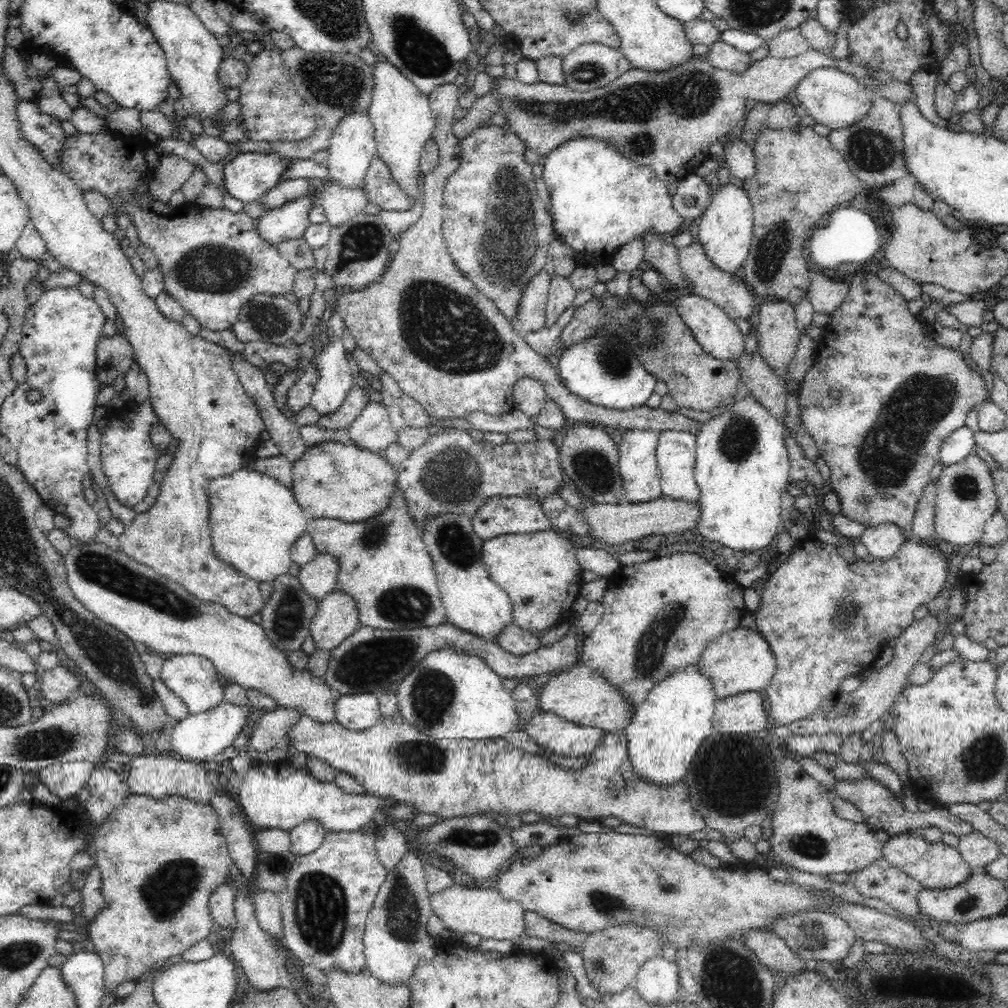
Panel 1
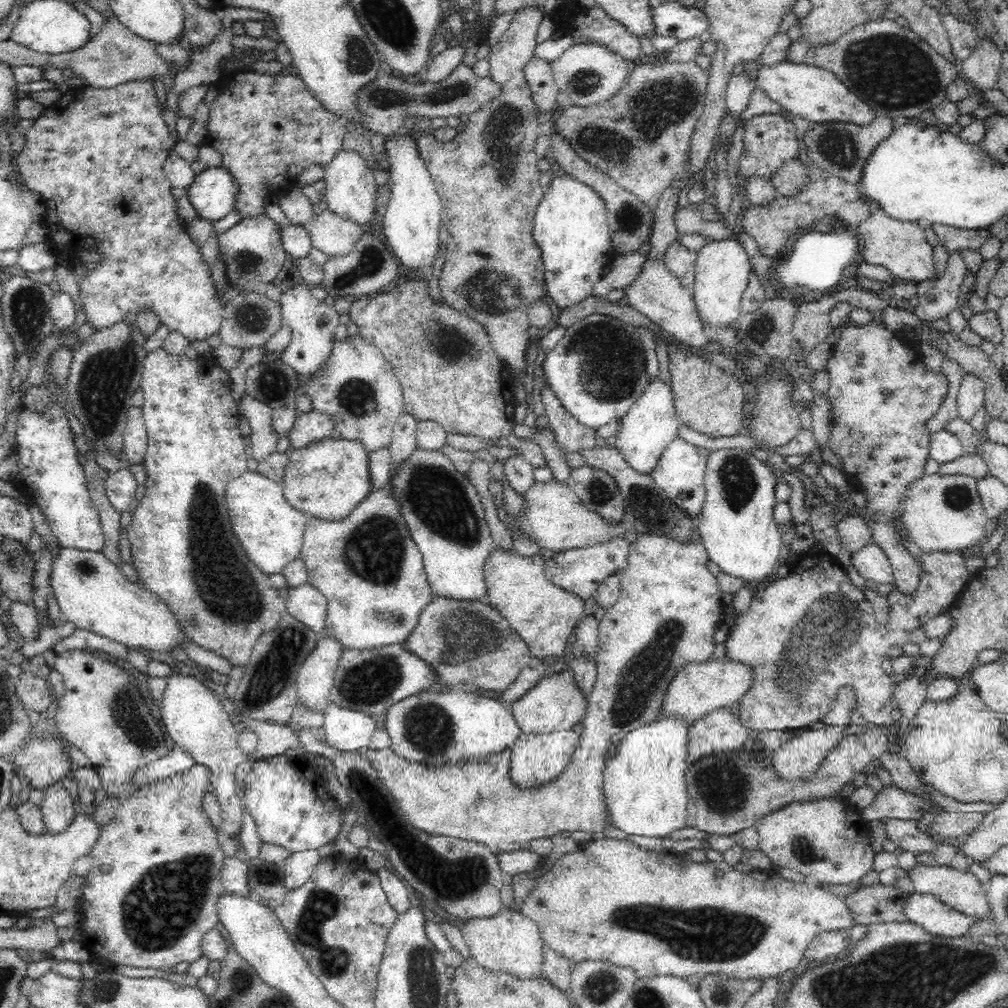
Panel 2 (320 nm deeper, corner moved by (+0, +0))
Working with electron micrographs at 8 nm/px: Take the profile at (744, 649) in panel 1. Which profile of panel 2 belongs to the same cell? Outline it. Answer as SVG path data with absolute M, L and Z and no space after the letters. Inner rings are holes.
M711 658L703 663L687 664L676 672L676 676L672 677L672 682L668 684L661 712L654 722L674 718L684 720L690 725L710 712L727 709L734 705L750 688L750 682L752 682L752 671L746 664L732 663L728 659L718 661Z

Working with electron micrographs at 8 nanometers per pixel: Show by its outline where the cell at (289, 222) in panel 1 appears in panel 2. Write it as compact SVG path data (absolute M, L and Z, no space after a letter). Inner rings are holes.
M266 215L242 220L218 235L217 252L223 259L224 275L228 281L228 289L232 289L231 294L262 292L278 277L287 257L281 244L280 232L281 227Z

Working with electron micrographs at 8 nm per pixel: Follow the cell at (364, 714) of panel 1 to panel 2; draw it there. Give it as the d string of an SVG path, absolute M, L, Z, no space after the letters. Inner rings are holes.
M330 703L323 716L324 742L342 753L360 751L370 745L377 728L366 714L352 712Z

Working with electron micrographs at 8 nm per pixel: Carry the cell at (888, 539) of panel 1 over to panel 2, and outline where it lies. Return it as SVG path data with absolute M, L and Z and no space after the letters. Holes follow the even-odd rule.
M873 542L851 556L851 563L864 580L876 584L892 584L893 572L885 552Z

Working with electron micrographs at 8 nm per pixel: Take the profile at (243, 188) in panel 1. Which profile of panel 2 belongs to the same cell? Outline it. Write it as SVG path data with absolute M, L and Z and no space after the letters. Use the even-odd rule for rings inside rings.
M222 167L206 168L195 175L185 190L190 204L200 220L221 220L232 211L236 196L236 181Z

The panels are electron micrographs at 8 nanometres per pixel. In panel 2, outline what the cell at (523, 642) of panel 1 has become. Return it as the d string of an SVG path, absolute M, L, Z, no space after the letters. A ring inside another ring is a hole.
M434 595L426 608L420 612L413 632L408 634L403 644L404 649L408 649L432 669L436 681L443 684L443 691L465 689L479 693L494 692L501 696L532 660L526 643L512 630L510 623L482 599L456 600Z

